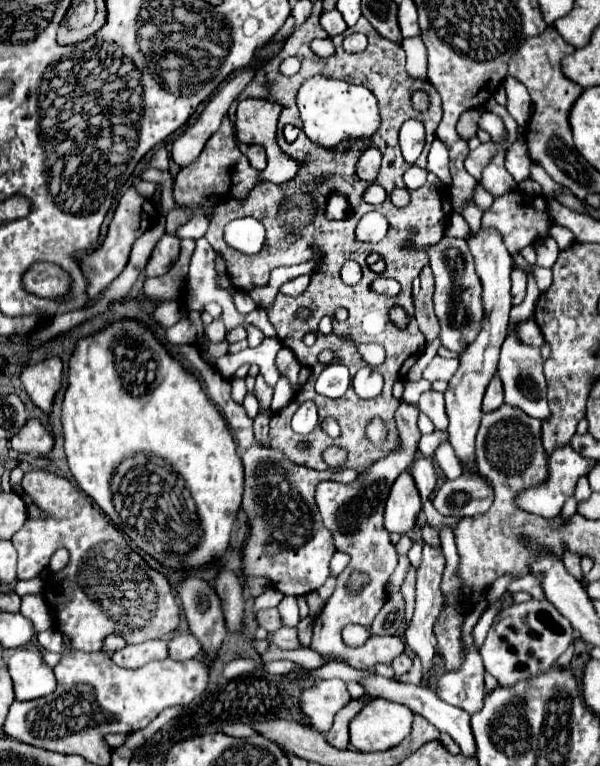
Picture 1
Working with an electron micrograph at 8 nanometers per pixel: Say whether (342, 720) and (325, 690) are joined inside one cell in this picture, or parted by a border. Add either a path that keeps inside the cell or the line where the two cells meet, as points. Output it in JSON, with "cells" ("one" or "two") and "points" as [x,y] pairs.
{"cells":"two","points":[[325,734],[332,728],[334,717],[338,714],[338,711],[341,711],[348,703],[350,703],[352,699]]}

